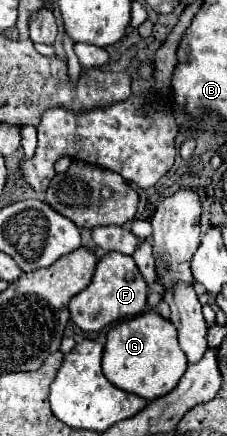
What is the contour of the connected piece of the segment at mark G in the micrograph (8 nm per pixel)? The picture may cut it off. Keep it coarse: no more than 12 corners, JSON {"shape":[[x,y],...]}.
{"shape":[[154,310],[108,332],[102,370],[144,400],[186,372],[172,322]]}

